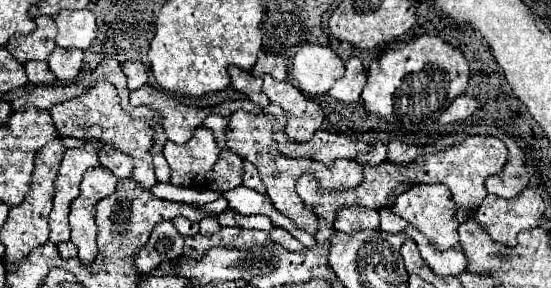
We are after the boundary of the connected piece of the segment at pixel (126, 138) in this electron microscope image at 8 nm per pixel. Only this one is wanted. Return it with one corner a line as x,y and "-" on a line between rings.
100,82
94,88
90,88
86,94
74,98
74,100
56,104
54,108
50,108
50,116
52,116
60,136
72,136
72,138
80,138
80,140
100,140
104,144
112,144
136,160
132,178
142,188
150,190
156,184
154,164
152,164
152,156
150,156
154,130
146,118
132,118
120,106
118,92
110,82

